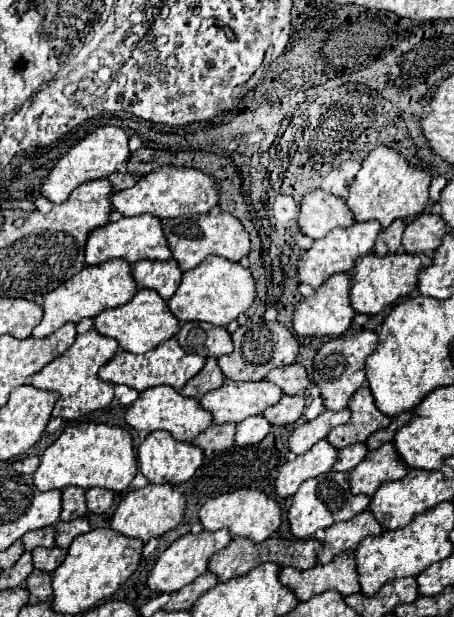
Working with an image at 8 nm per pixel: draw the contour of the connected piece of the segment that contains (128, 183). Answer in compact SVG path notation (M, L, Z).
M112 173L110 177L108 177L108 181L110 181L110 185L112 185L112 191L116 193L116 191L122 191L122 189L128 189L128 187L132 187L134 183L136 183L136 177L134 175L124 175L124 173Z

